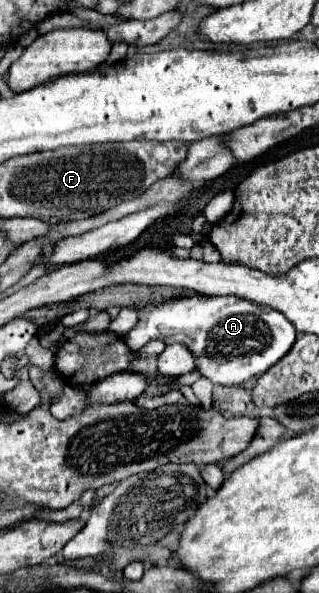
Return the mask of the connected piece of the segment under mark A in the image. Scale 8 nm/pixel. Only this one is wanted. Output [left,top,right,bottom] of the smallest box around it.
[125,297,297,385]

